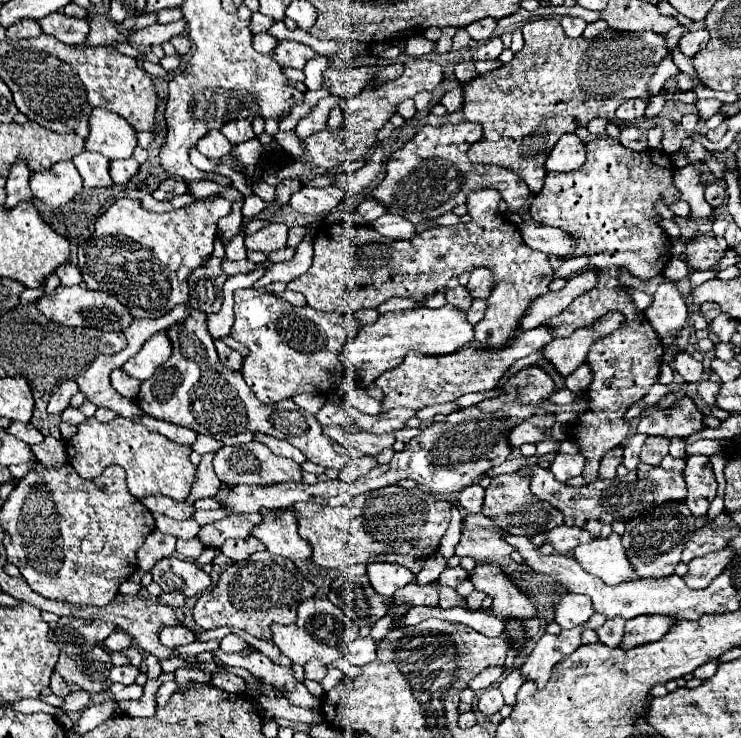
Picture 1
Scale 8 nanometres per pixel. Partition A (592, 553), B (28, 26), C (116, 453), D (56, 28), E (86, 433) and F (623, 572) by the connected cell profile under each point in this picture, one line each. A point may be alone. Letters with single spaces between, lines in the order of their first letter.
A F
B
C E
D

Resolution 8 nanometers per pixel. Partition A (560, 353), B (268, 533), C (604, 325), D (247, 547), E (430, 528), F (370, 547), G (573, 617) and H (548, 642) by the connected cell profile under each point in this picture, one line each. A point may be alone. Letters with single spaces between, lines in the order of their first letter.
A C
B
D
E F
G
H

